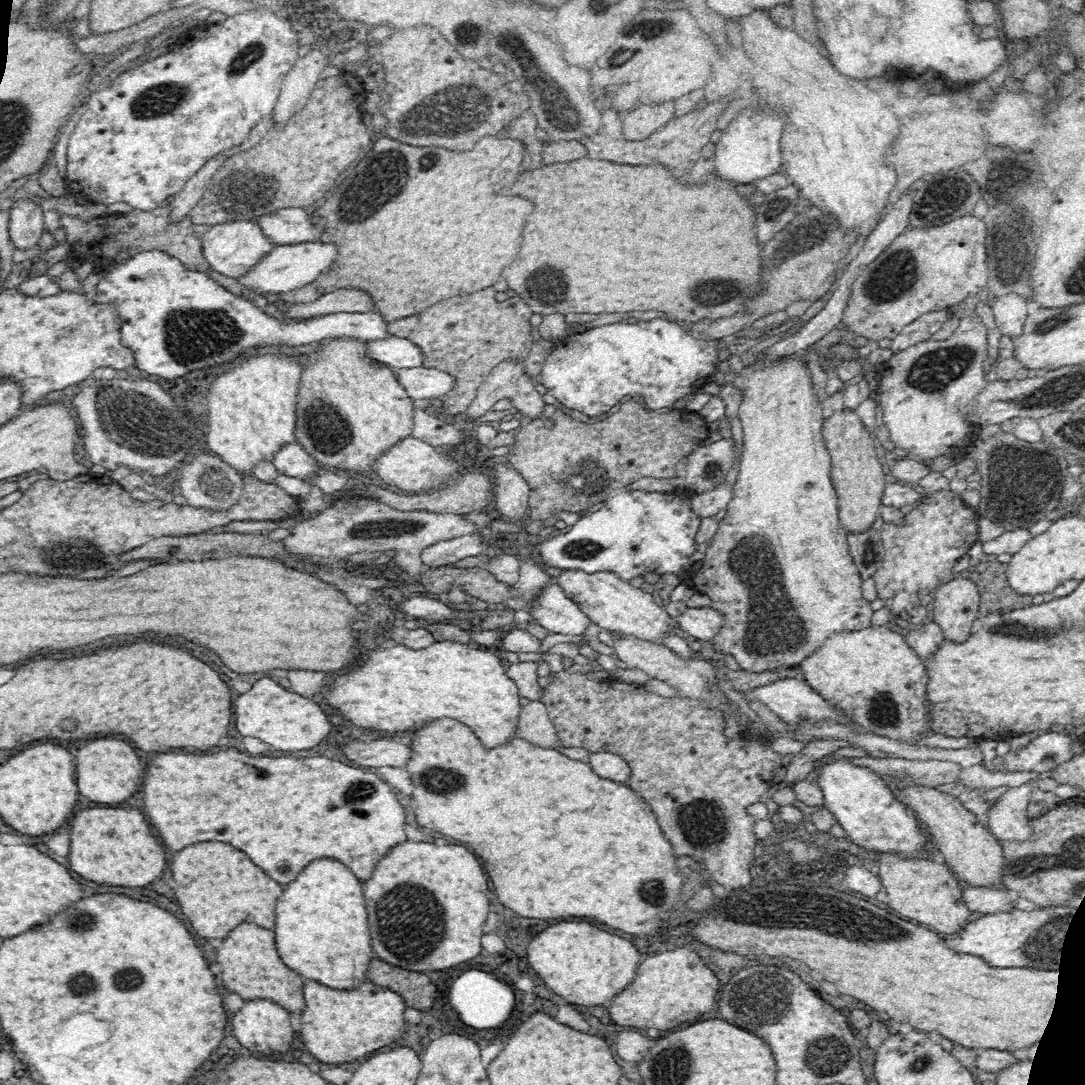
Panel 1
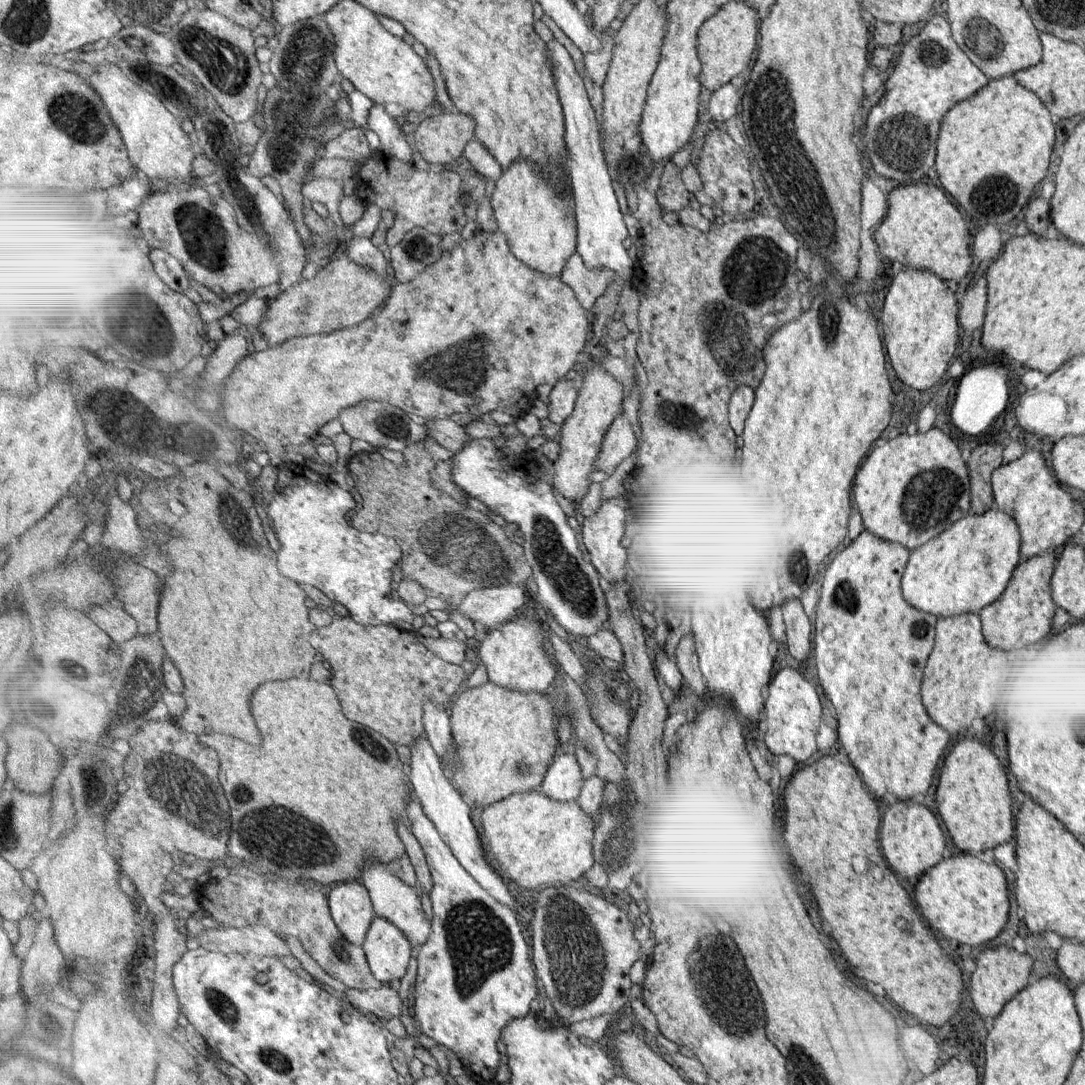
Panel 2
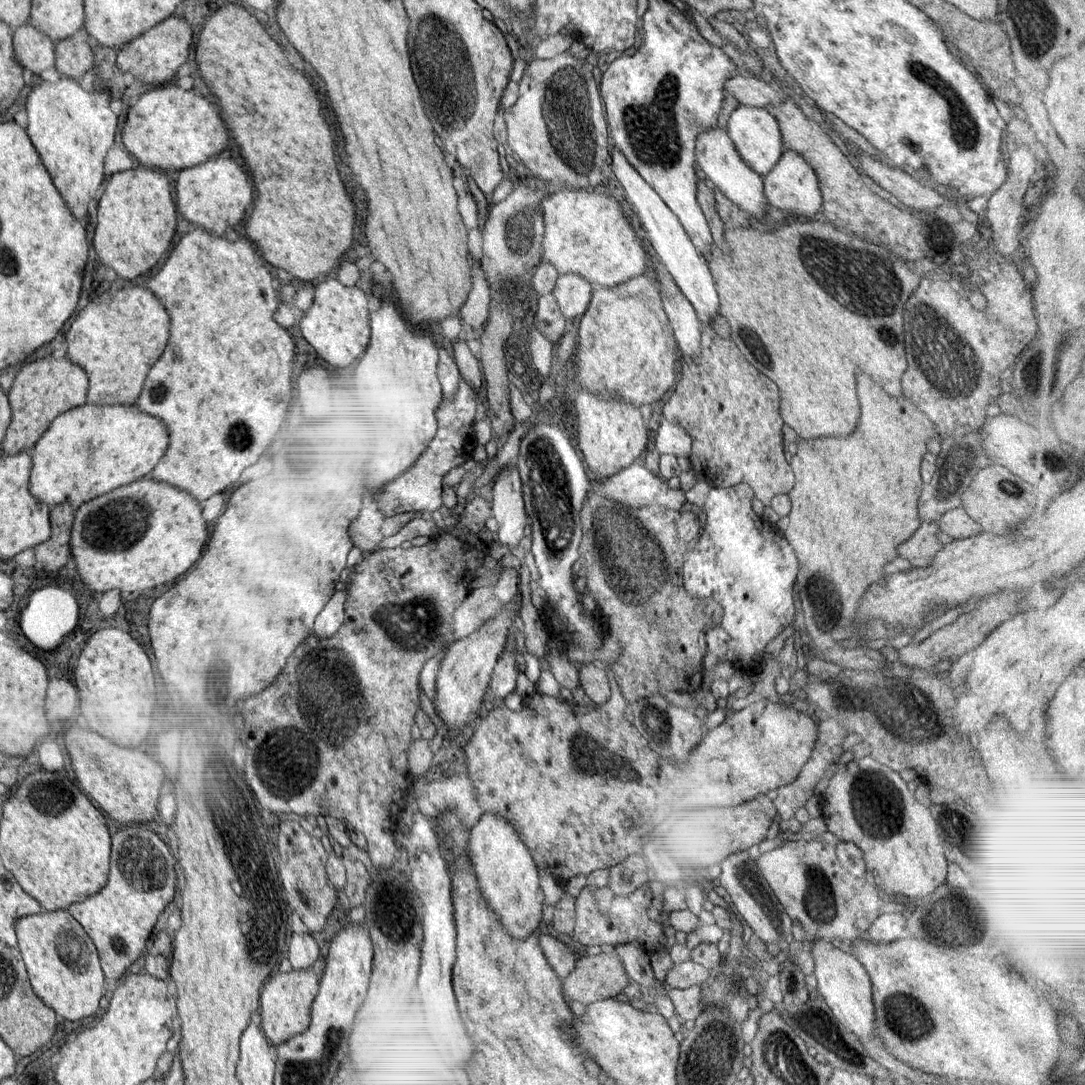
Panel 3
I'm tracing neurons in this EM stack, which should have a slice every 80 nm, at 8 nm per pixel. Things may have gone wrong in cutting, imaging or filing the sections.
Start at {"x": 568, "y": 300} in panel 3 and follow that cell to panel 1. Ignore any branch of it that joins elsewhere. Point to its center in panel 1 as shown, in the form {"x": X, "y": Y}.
{"x": 292, "y": 460}

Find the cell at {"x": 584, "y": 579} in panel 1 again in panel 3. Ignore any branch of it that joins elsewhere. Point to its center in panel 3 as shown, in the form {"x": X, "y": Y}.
{"x": 465, "y": 672}

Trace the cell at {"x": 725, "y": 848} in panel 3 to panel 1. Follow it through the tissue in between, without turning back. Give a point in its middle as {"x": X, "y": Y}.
{"x": 860, "y": 478}

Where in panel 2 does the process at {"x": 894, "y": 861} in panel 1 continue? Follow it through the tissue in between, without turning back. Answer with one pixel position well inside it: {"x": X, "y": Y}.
{"x": 725, "y": 42}

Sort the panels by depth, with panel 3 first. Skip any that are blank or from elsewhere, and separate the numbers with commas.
3, 2, 1

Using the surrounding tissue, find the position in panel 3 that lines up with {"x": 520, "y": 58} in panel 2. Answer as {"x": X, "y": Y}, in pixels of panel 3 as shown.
{"x": 489, "y": 1051}

